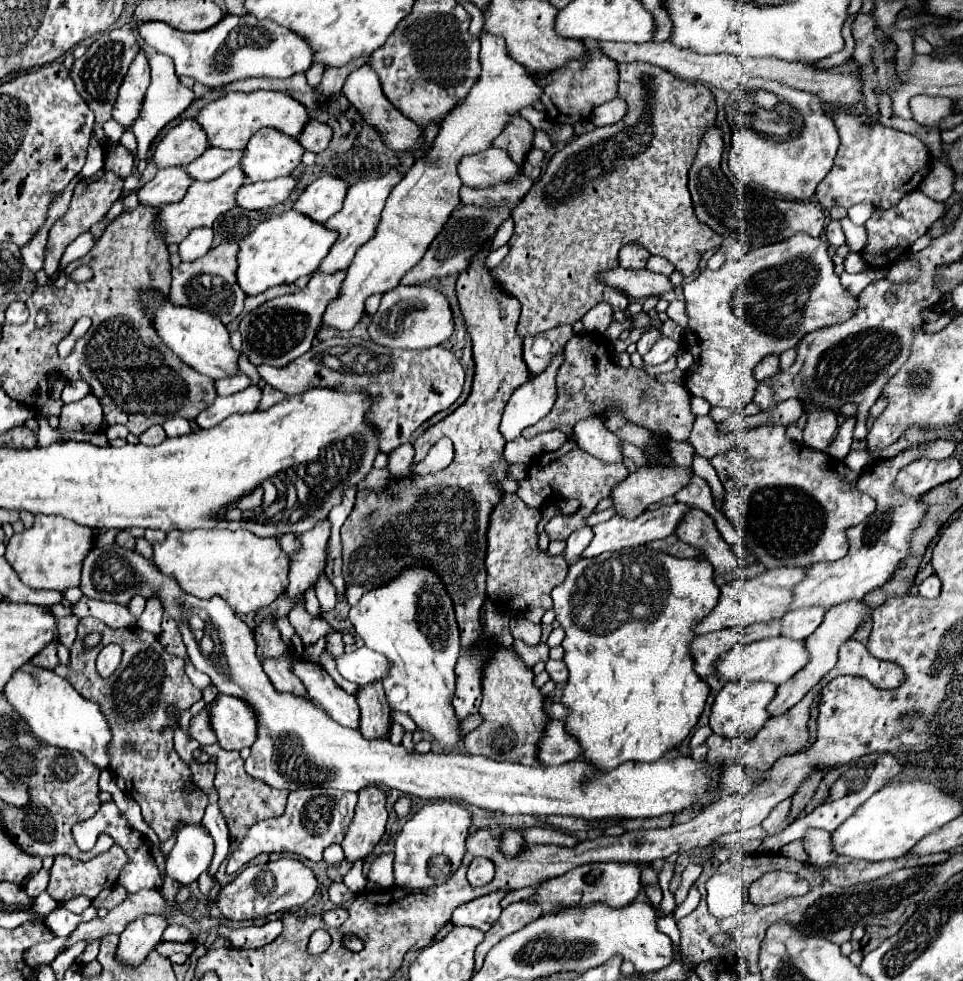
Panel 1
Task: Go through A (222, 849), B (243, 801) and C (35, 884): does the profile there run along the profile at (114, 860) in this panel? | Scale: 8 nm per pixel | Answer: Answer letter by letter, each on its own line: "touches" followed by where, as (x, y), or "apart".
A: apart
B: apart
C: touches (48, 880)

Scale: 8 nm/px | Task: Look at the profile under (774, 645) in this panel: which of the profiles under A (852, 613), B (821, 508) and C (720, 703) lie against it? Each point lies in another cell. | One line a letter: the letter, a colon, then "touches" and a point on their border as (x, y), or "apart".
A: touches (801, 667)
B: apart
C: touches (752, 682)

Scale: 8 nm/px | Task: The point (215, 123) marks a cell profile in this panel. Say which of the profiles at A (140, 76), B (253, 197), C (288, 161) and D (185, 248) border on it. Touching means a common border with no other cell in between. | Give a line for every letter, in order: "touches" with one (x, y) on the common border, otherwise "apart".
A: apart
B: apart
C: touches (274, 129)
D: apart

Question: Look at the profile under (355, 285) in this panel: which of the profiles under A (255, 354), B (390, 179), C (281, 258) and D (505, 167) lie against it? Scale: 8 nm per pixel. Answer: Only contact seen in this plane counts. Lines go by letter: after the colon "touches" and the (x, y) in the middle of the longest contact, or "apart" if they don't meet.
A: touches (333, 299)
B: touches (377, 225)
C: apart
D: touches (465, 155)

